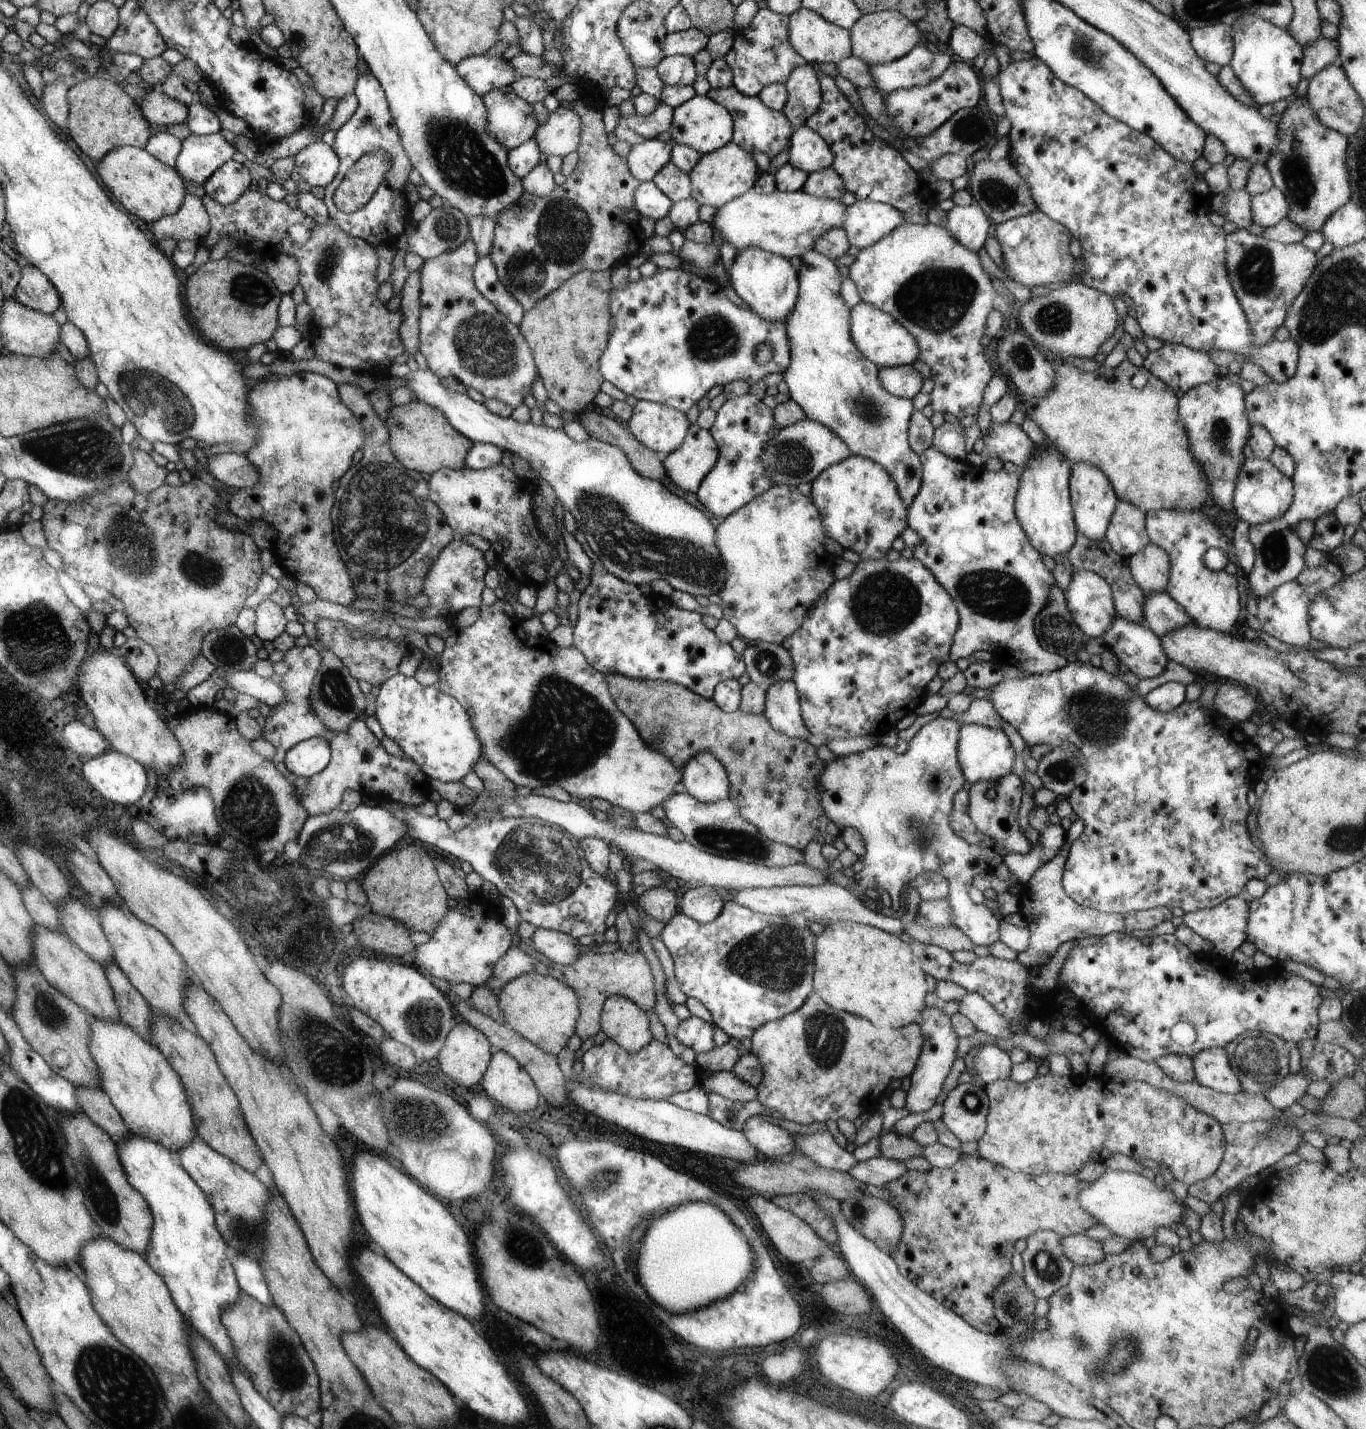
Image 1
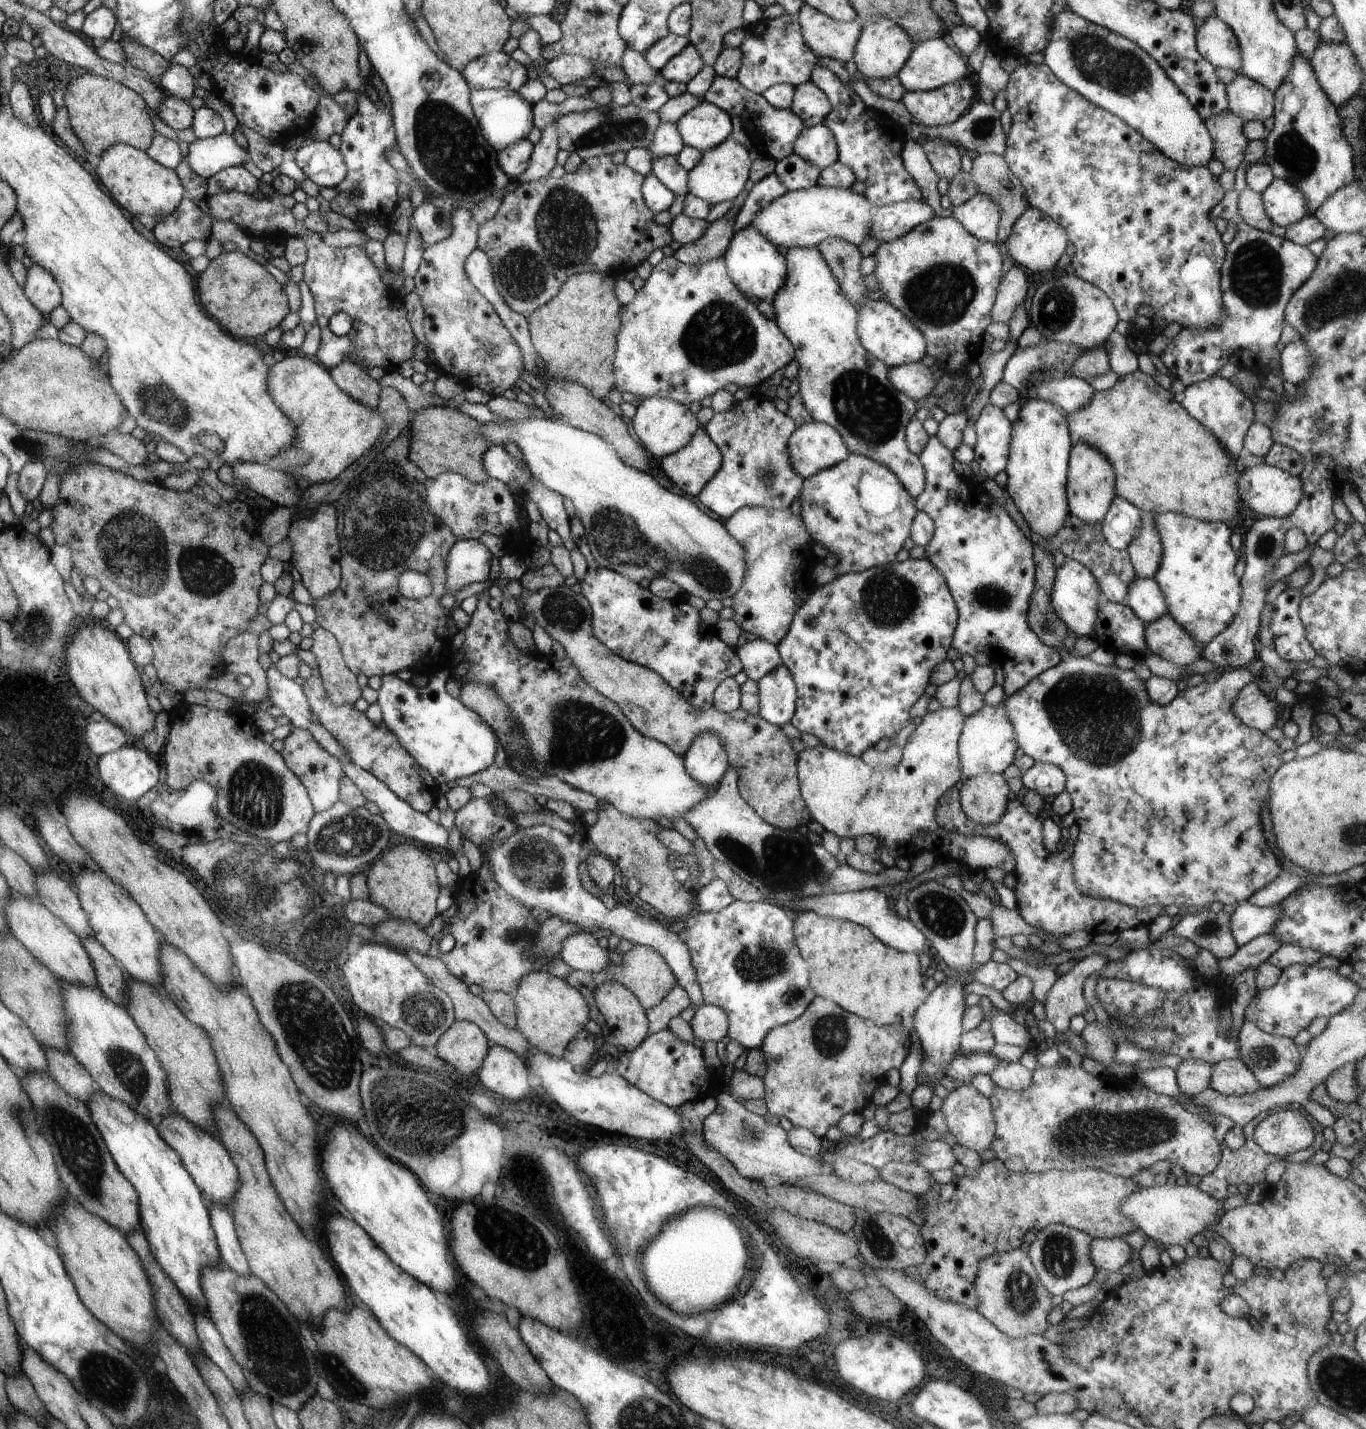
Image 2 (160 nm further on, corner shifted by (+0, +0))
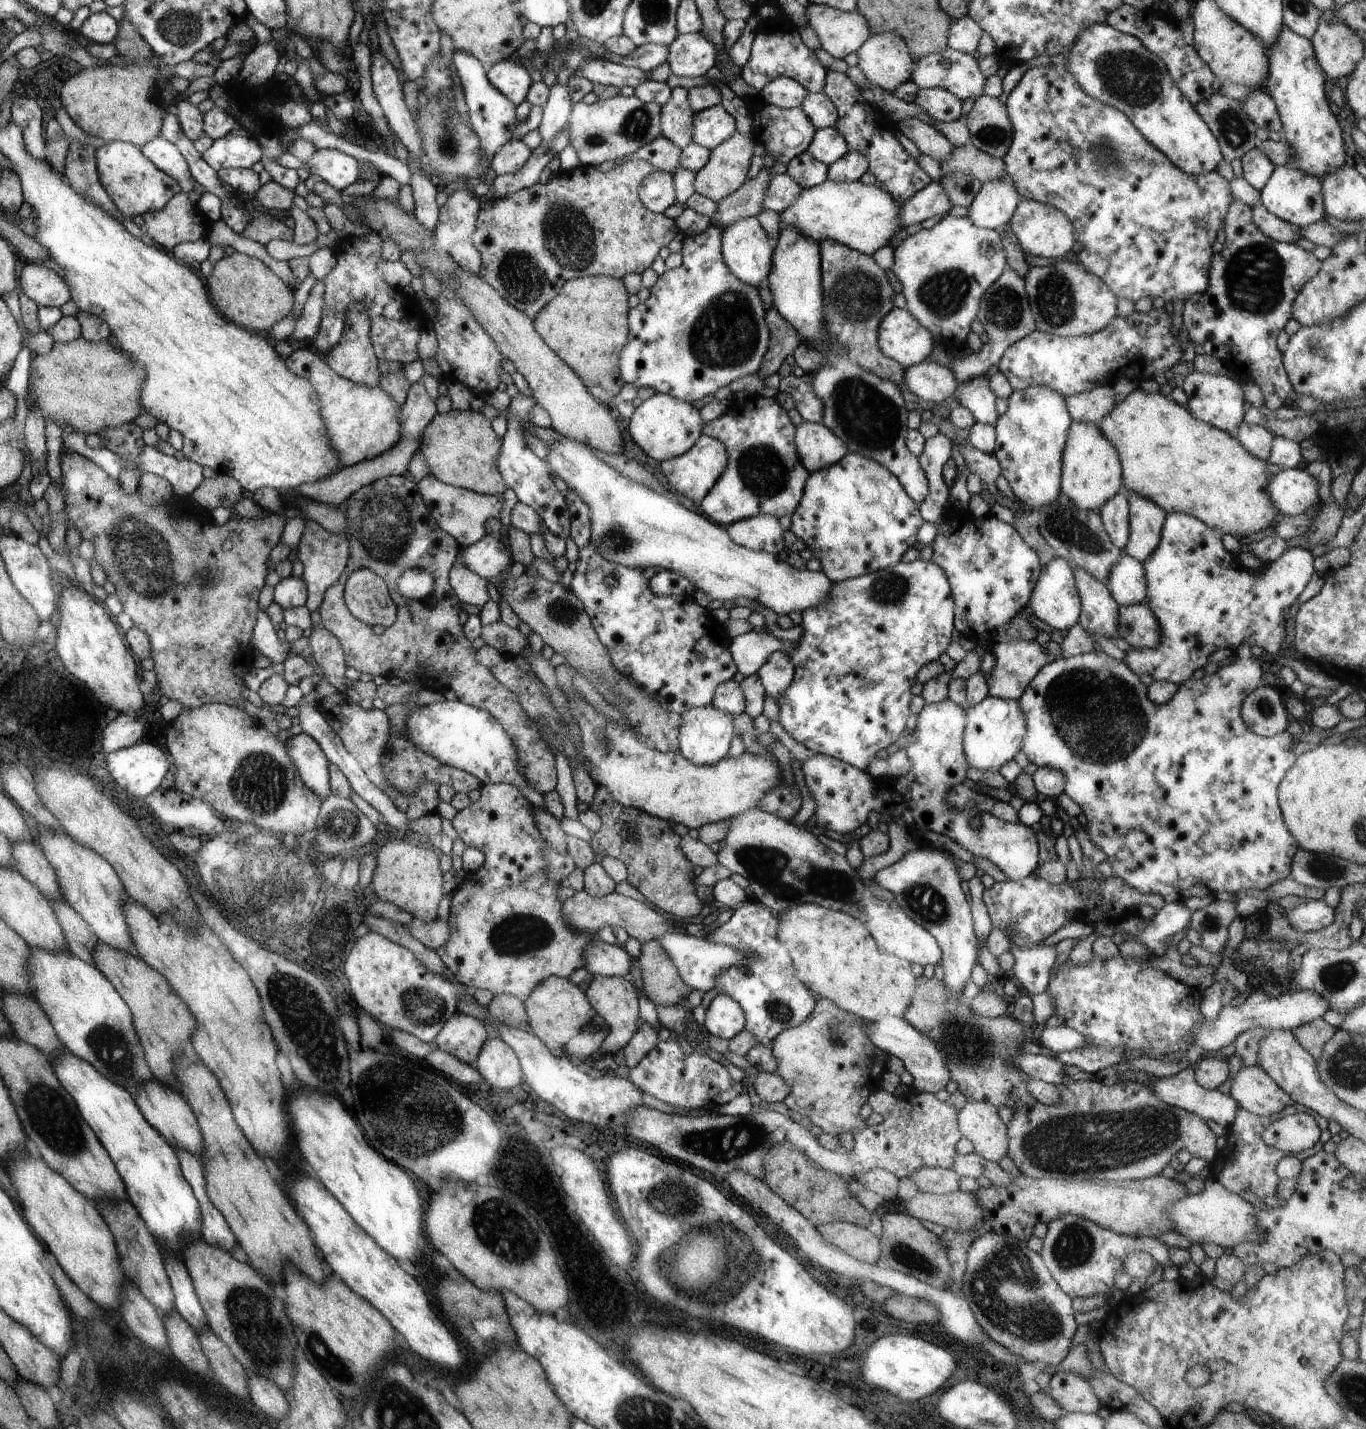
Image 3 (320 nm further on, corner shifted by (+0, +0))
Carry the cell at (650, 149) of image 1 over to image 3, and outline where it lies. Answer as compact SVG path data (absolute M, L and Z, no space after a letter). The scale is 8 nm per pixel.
M673 88L672 96L663 106L663 132L668 140L681 150L694 142L694 128L692 118L695 118L695 110L688 102L688 90L686 88Z

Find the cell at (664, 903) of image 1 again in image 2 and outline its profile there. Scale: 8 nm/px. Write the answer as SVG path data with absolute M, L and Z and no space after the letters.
M598 801L595 810L598 820L587 828L586 834L594 842L596 852L611 858L620 869L625 881L631 878L638 879L641 884L637 892L640 900L644 900L664 916L672 916L672 918L688 916L695 908L695 892L693 889L686 890L674 877L674 870L683 866L683 858L672 852L660 840L661 830L658 821L624 814L606 801Z

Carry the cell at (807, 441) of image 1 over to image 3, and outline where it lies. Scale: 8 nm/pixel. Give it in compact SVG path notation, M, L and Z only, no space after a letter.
M802 421L795 428L797 456L809 474L833 466L849 453L846 444L822 423Z

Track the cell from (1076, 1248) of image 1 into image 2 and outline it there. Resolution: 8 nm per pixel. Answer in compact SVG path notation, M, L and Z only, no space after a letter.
M1124 1237L1113 1239L1094 1239L1090 1245L1089 1255L1098 1270L1104 1268L1108 1272L1116 1272L1122 1266L1132 1262L1132 1247Z

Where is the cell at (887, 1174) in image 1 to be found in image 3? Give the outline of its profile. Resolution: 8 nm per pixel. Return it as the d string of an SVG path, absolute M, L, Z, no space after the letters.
M928 1166L918 1168L908 1176L922 1193L946 1195L960 1191L960 1176L954 1170Z

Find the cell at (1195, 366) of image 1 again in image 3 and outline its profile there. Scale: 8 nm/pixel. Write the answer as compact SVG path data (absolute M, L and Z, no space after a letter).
M1234 198L1224 214L1224 232L1226 242L1219 254L1214 253L1210 272L1208 272L1208 290L1197 297L1184 302L1184 323L1188 331L1188 340L1194 345L1196 355L1208 355L1222 361L1228 375L1233 375L1240 382L1253 382L1264 395L1264 405L1270 411L1279 408L1290 409L1296 406L1296 394L1286 375L1282 353L1278 350L1277 338L1286 323L1292 318L1292 304L1304 284L1318 274L1322 261L1311 251L1296 244L1275 242L1265 236L1253 222L1252 212L1244 202Z

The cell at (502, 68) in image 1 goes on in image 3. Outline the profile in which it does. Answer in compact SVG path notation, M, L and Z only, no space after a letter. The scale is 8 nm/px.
M506 58L486 68L485 74L492 87L502 92L508 100L512 100L513 104L519 105L526 101L526 94L532 86L528 69Z

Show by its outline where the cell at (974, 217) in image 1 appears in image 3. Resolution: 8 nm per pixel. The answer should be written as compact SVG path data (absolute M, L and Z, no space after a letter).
M1012 178L990 180L980 188L974 201L968 206L966 218L980 228L1000 229L1010 223L1022 197Z

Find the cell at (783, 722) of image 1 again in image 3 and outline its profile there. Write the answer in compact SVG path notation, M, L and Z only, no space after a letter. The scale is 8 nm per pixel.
M785 651L774 652L766 660L766 663L756 676L760 678L760 684L764 686L766 698L773 698L776 702L780 700L780 696L790 688L790 684L794 682L794 666L790 662L790 656Z

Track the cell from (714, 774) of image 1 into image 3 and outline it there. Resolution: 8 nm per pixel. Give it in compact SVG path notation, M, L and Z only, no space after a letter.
M700 706L700 708L690 708L682 715L683 725L680 726L679 754L683 755L689 762L696 766L714 766L716 762L722 761L730 756L731 742L735 739L735 716L728 714L712 706Z

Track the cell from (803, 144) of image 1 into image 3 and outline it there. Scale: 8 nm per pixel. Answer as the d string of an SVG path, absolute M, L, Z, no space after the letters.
M835 127L817 129L806 150L815 160L826 165L833 164L849 152L846 140Z

